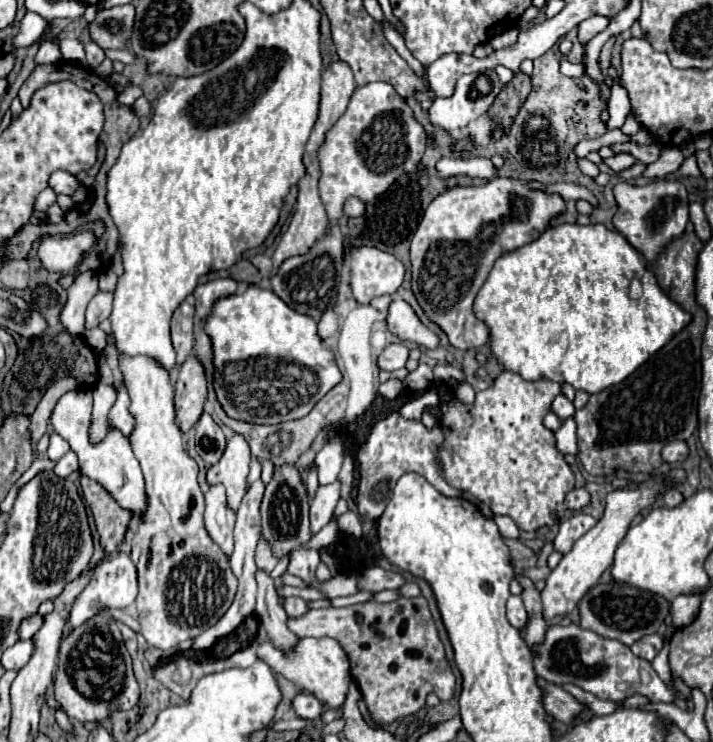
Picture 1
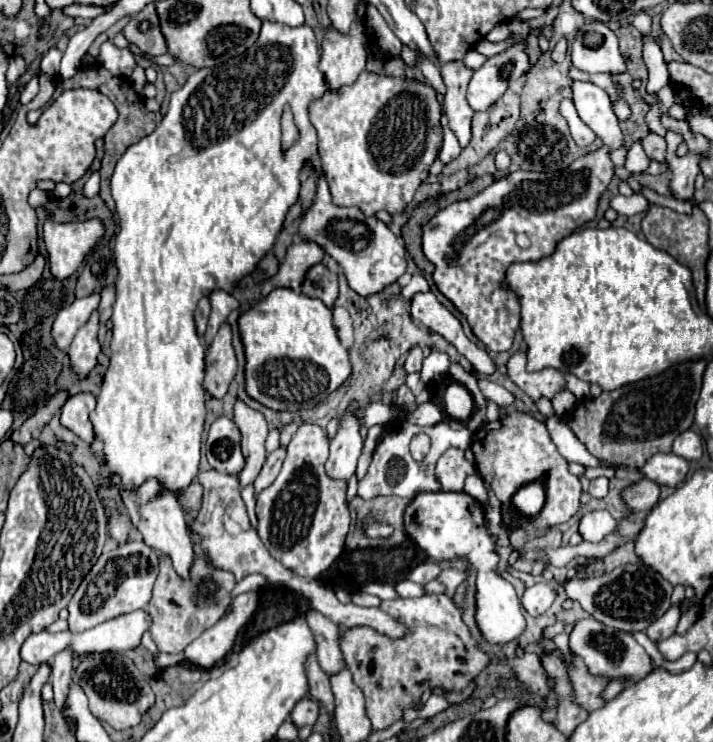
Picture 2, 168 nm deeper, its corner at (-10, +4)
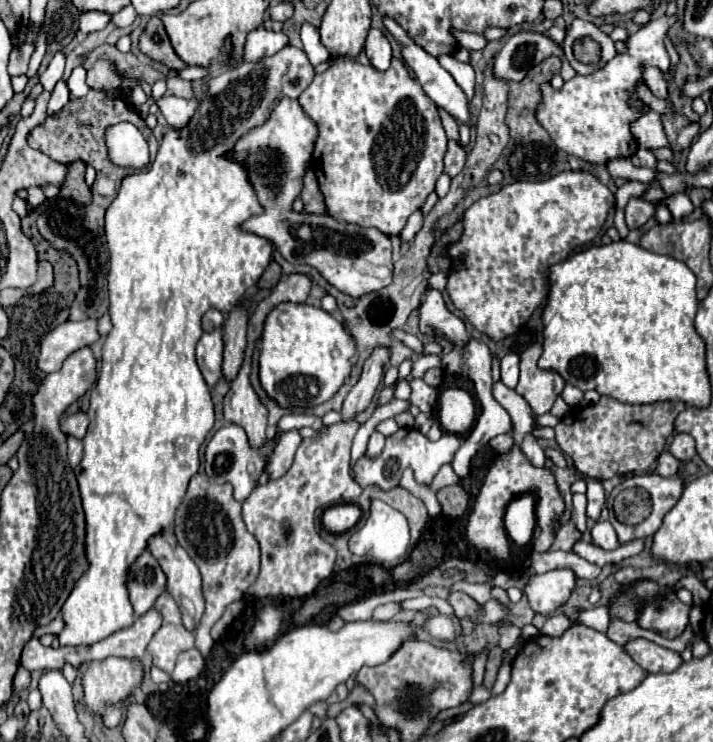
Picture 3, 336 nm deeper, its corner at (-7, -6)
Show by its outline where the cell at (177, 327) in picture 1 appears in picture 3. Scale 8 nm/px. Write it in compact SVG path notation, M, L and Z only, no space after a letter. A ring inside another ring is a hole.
M209 310L201 322L203 322L203 332L207 332L213 328L213 324L223 324L223 314L219 310Z

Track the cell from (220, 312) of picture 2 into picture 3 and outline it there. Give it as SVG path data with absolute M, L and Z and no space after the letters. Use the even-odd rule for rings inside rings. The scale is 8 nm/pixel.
M215 328L213 332L205 332L197 344L197 364L209 388L215 386L217 380L221 378L221 362L223 362L221 354L223 354L221 328Z

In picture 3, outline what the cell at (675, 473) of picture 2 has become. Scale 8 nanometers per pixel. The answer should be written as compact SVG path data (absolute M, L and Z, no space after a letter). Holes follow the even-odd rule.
M667 450L657 458L657 466L655 466L655 474L659 474L659 476L675 476L677 474L677 470L679 470L679 460L677 458L673 458Z

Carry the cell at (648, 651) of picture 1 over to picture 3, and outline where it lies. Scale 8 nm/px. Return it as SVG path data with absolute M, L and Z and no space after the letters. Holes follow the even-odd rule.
M669 594L667 600L655 606L647 606L637 622L639 626L647 630L655 630L663 638L671 640L685 630L685 626L689 624L689 614L691 614L691 606L683 604L675 594Z

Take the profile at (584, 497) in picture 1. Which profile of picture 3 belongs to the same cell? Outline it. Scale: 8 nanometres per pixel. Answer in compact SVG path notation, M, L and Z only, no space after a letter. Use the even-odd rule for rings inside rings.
M587 480L587 516L597 520L601 510L605 508L605 490L599 480Z

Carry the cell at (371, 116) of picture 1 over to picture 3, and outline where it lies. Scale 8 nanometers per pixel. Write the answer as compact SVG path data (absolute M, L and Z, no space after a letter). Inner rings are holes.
M393 58L389 70L379 72L357 60L337 60L327 72L315 76L299 96L299 104L319 128L313 150L313 170L325 196L327 214L339 222L353 222L363 228L373 226L387 236L401 234L407 218L421 208L425 198L435 190L447 150L447 136L437 106L425 96L421 84L409 74L407 66Z

